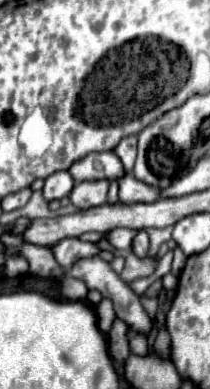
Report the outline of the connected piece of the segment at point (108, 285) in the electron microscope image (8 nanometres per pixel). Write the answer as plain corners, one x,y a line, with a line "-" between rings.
98,255
84,257
72,265
70,275
74,279
82,279
88,289
96,289
102,293
102,297
110,299
116,315
128,323
132,331
150,331
150,317
146,315
140,297
114,273
110,263

